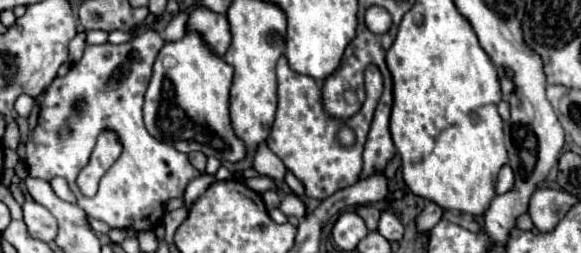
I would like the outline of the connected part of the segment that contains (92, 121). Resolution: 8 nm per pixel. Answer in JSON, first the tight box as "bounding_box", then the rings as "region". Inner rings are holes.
{"bounding_box":[26,29,200,231],"region":[[[146,29],[140,35],[136,35],[134,39],[130,39],[128,43],[122,43],[122,45],[112,45],[112,43],[88,45],[86,51],[84,51],[84,57],[70,67],[68,75],[66,77],[56,77],[54,83],[50,85],[50,89],[46,91],[44,103],[42,103],[42,109],[40,109],[40,117],[38,117],[38,127],[34,129],[32,137],[26,143],[28,173],[32,177],[44,179],[44,181],[52,181],[54,177],[64,177],[68,181],[72,193],[78,199],[78,207],[82,207],[86,211],[86,215],[108,223],[112,229],[154,231],[162,223],[164,203],[172,197],[182,197],[184,189],[186,189],[186,183],[200,175],[190,165],[186,153],[180,153],[174,147],[170,147],[166,143],[160,143],[144,127],[144,119],[142,119],[144,93],[146,93],[148,83],[150,83],[154,59],[158,55],[158,51],[162,49],[162,45],[164,45],[164,39],[154,29]],[[74,101],[84,103],[82,113],[80,113],[80,109],[78,111],[72,109]],[[102,129],[112,129],[112,131],[118,133],[118,137],[122,141],[122,155],[102,175],[100,185],[98,185],[98,193],[94,197],[84,197],[80,193],[80,189],[76,187],[76,175],[88,165],[90,153],[96,145],[96,137]]]}

